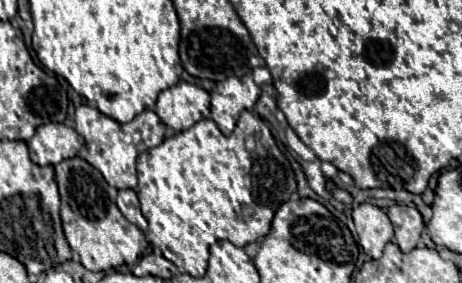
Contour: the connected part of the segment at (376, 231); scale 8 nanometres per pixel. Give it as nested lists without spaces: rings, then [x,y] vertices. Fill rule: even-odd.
[[[361,203],[353,207],[353,221],[365,253],[373,259],[379,259],[383,255],[385,243],[393,239],[389,217],[379,207],[371,203]]]

